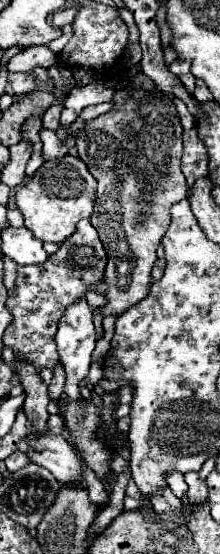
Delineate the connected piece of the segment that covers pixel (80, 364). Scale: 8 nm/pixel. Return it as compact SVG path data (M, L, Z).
M78 299L76 305L68 305L66 313L60 317L58 321L58 333L56 333L56 343L58 343L58 353L60 353L60 361L66 369L66 399L62 399L58 405L66 405L68 401L80 399L80 391L78 391L78 383L84 379L84 375L88 375L90 369L90 361L92 361L92 351L96 347L96 331L94 331L94 323L92 323L92 309L86 303L86 299Z

